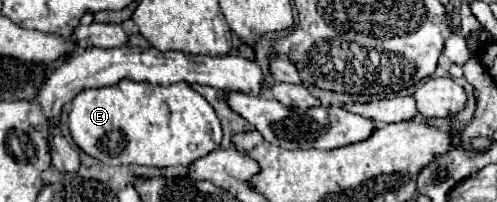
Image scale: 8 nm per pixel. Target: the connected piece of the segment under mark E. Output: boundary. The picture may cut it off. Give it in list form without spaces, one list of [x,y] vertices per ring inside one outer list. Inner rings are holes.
[[[122,79],[116,85],[100,87],[100,89],[84,89],[72,101],[70,111],[70,133],[74,143],[94,159],[106,165],[148,165],[148,167],[172,167],[182,165],[188,167],[194,159],[208,155],[210,151],[220,147],[222,127],[212,109],[212,105],[194,91],[188,83],[172,83],[172,85],[152,85],[152,83],[136,83],[130,79]]]

